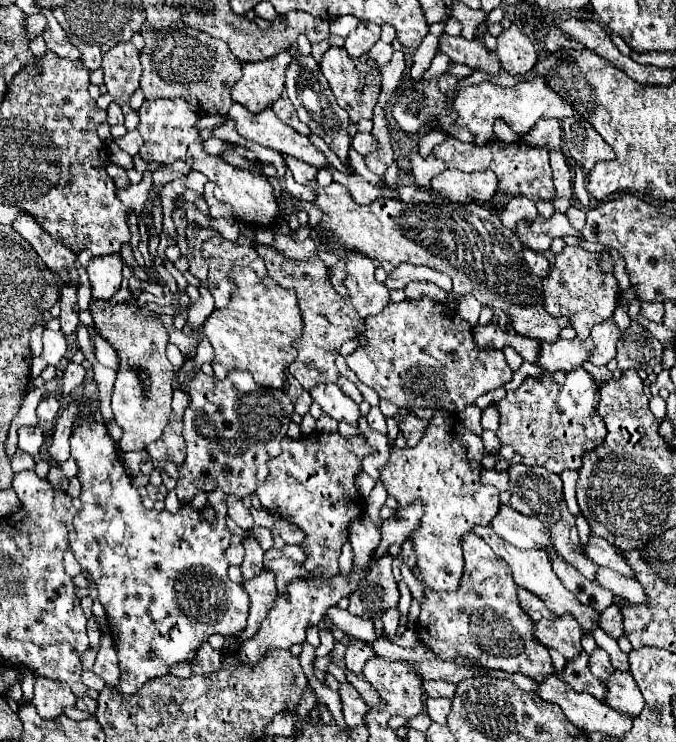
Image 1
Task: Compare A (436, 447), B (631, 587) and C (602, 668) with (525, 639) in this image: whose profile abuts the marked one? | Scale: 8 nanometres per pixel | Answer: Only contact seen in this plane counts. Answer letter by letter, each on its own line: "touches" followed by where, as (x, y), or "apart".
A: touches (462, 570)
B: apart
C: apart

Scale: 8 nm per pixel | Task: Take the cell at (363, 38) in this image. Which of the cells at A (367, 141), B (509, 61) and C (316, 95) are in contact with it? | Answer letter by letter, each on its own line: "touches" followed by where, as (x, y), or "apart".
A: apart
B: apart
C: apart

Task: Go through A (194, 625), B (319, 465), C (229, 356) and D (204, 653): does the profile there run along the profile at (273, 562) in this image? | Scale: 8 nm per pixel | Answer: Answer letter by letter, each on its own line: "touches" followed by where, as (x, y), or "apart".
A: apart
B: touches (304, 560)
C: apart
D: apart

